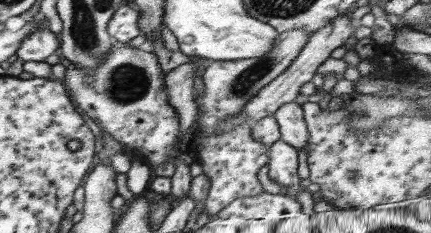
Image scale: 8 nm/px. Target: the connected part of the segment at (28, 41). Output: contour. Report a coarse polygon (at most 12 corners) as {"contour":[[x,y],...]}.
{"contour":[[36,27],[19,42],[16,56],[44,62],[58,53],[59,39]]}

